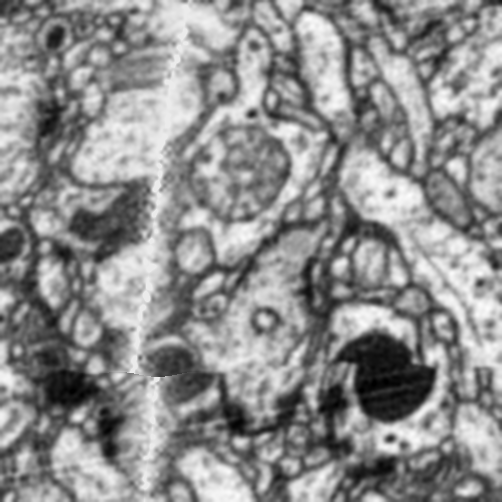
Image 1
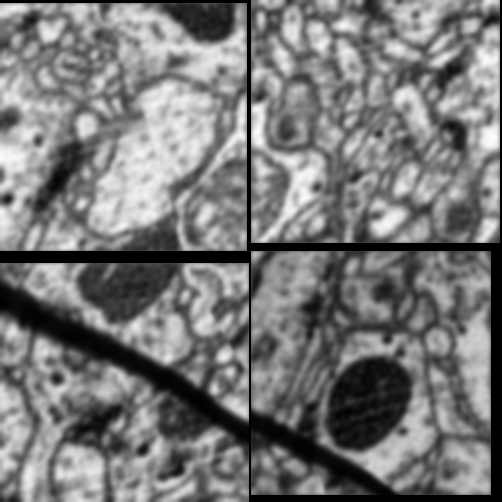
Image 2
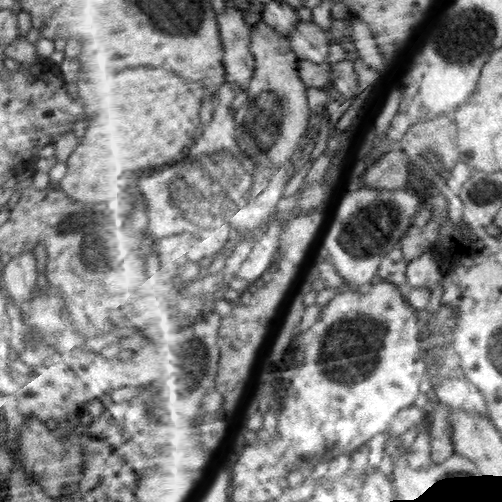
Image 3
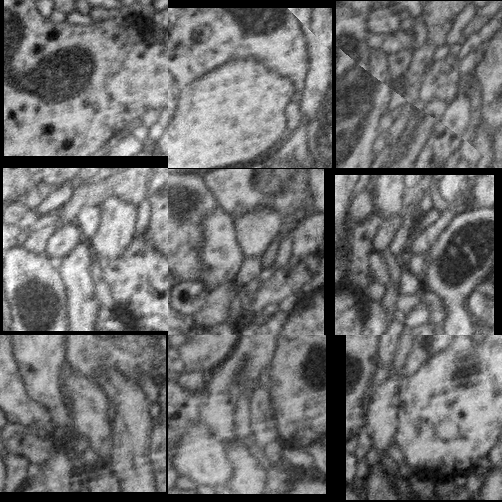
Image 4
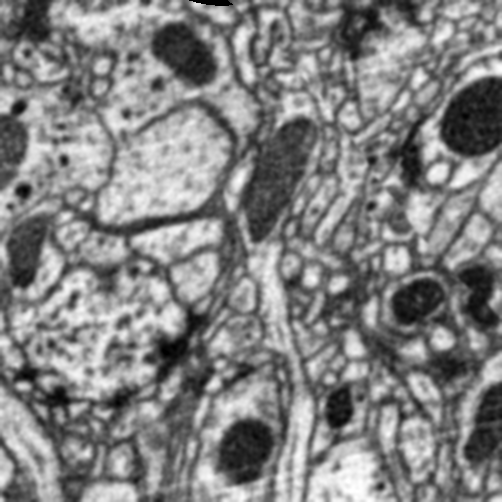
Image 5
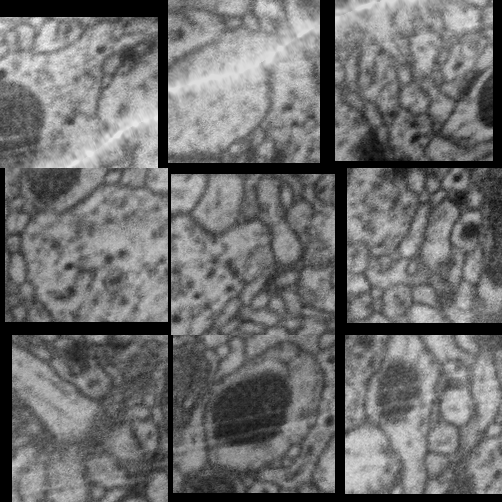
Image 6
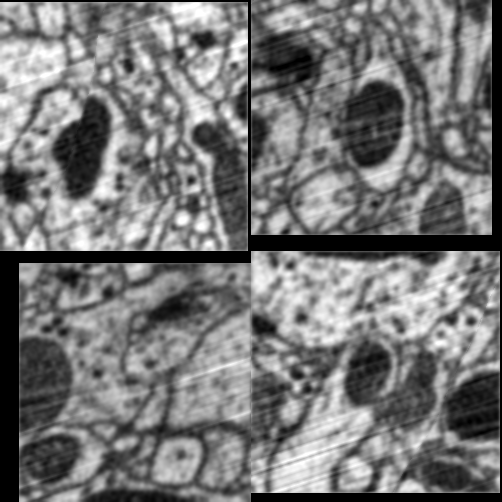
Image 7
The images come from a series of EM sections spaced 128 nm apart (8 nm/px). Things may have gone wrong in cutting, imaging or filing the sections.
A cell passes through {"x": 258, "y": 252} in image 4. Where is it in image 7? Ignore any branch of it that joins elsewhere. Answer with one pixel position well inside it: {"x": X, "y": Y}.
{"x": 225, "y": 450}

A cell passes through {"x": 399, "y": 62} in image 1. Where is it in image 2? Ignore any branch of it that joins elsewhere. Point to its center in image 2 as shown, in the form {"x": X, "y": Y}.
{"x": 411, "y": 103}

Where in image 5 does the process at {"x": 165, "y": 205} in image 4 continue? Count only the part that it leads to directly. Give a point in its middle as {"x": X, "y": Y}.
{"x": 105, "y": 251}

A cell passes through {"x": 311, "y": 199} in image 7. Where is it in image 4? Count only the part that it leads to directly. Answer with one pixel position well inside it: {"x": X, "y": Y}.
{"x": 451, "y": 412}

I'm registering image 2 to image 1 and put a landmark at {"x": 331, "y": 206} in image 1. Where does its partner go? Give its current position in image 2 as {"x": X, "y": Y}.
{"x": 338, "y": 227}

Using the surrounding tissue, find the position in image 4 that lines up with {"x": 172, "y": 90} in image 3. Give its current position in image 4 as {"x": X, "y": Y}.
{"x": 257, "y": 89}

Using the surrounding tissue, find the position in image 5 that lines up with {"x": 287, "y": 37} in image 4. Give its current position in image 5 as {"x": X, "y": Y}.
{"x": 224, "y": 95}

